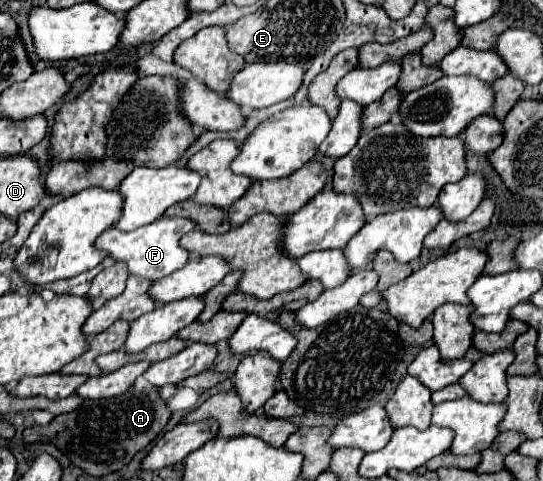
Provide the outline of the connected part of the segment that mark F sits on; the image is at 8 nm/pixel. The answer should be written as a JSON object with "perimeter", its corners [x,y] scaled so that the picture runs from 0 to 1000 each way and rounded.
{"perimeter":[[[300,449],[297,457],[285,457],[282,466],[260,470],[241,482],[227,482],[219,474],[201,474],[193,478],[182,499],[179,516],[197,520],[201,532],[208,532],[219,545],[230,545],[238,553],[238,565],[249,574],[263,574],[271,582],[297,582],[300,574],[311,574],[315,565],[337,557],[348,541],[348,524],[333,516],[330,499],[337,486],[355,478],[363,470],[359,457],[352,453],[326,453],[326,449]]]}

